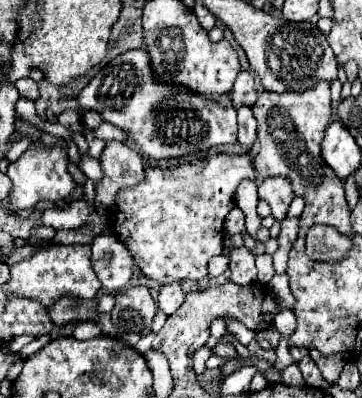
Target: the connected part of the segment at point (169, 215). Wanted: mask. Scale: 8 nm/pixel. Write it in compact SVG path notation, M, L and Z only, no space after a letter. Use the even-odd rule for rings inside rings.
M220 153L172 169L146 167L146 181L140 187L120 191L112 227L118 231L118 239L134 253L146 277L160 285L180 279L202 279L210 257L222 253L224 217L236 205L234 191L246 177L256 179L248 153Z

